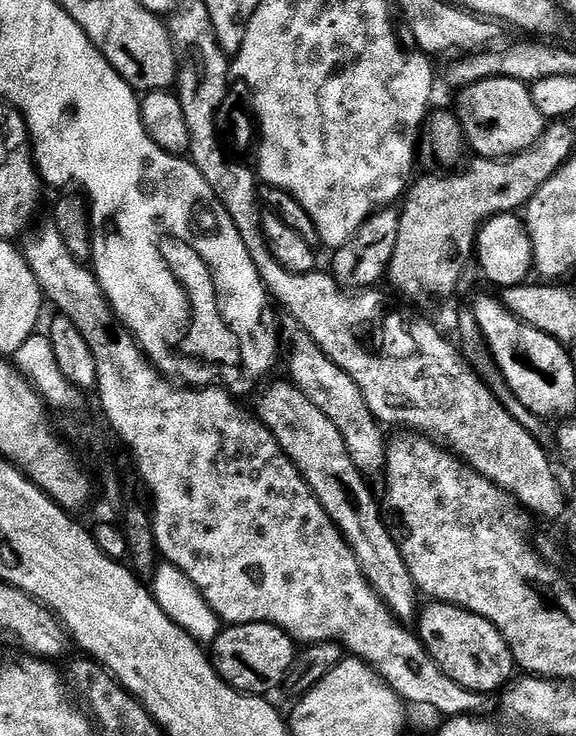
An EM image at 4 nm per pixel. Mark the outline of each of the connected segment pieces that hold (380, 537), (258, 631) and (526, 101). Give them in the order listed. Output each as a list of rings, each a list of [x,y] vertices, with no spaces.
[[[285,382],[285,384],[272,384],[260,397],[256,400],[256,408],[254,407],[255,415],[261,422],[263,422],[267,428],[270,430],[270,434],[274,434],[274,438],[278,442],[278,446],[282,446],[282,450],[290,458],[290,462],[295,466],[295,468],[300,471],[302,478],[310,486],[312,493],[318,498],[318,502],[322,506],[322,510],[326,510],[326,514],[331,520],[336,524],[336,529],[344,535],[344,541],[352,547],[352,553],[356,555],[356,561],[360,564],[360,569],[362,574],[368,579],[368,585],[371,586],[377,594],[380,596],[380,601],[384,603],[396,615],[396,619],[401,622],[410,622],[417,617],[418,603],[416,604],[416,596],[418,597],[418,589],[414,578],[410,578],[410,570],[406,570],[406,564],[404,559],[400,554],[400,548],[396,538],[392,538],[391,534],[388,533],[388,528],[384,525],[384,520],[380,517],[381,505],[378,503],[376,505],[376,500],[372,497],[372,492],[368,489],[368,484],[366,481],[365,473],[361,472],[360,469],[354,466],[354,462],[350,458],[350,454],[346,450],[346,442],[342,442],[342,434],[338,434],[338,429],[334,426],[334,422],[330,422],[330,418],[326,418],[326,414],[322,414],[322,410],[318,410],[318,406],[314,406],[314,402],[310,402],[310,398],[306,398],[306,394],[302,394],[302,390],[296,387],[295,384],[291,382]]]
[[[234,624],[225,627],[210,644],[210,659],[216,673],[237,692],[268,694],[272,687],[283,683],[290,666],[296,661],[297,641],[287,636],[277,624]]]
[[[490,78],[459,89],[454,115],[460,122],[463,139],[477,157],[485,160],[506,160],[534,146],[544,135],[546,121],[538,114],[529,85],[514,78]]]

